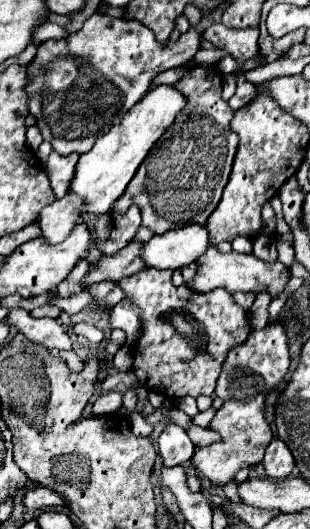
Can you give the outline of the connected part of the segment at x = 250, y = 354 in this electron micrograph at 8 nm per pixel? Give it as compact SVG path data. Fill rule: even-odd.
M280 324L252 330L246 344L228 352L224 370L216 384L216 396L224 400L224 406L210 422L210 428L222 436L222 442L214 442L206 448L196 448L192 456L192 464L212 484L224 486L226 482L234 481L235 474L242 466L251 466L263 460L266 444L270 444L274 438L272 428L264 420L264 396L270 388L282 382L288 366L288 338Z

